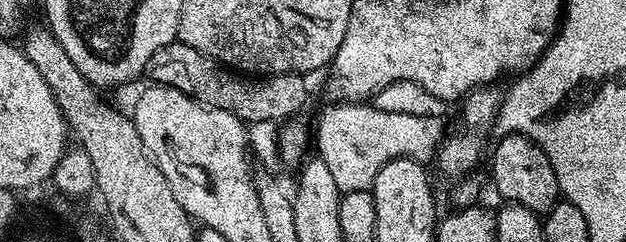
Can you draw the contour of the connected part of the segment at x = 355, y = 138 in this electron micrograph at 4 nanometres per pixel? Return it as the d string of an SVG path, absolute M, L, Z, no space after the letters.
M371 102L359 104L337 103L335 106L328 106L320 118L320 152L319 159L330 166L330 175L334 182L338 182L341 193L353 192L354 190L369 190L372 187L374 178L386 162L394 162L394 158L410 158L421 162L428 162L436 155L440 141L446 135L444 120L438 116L421 116L415 114L389 114L386 110L378 110Z

